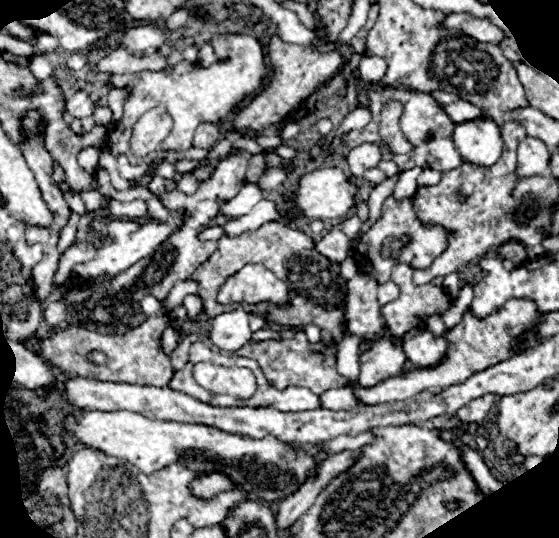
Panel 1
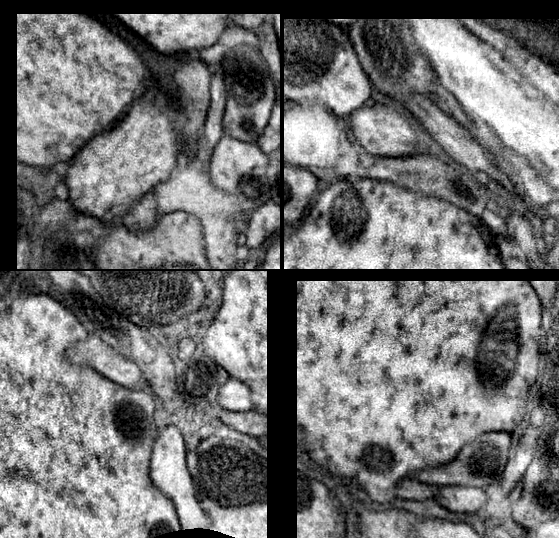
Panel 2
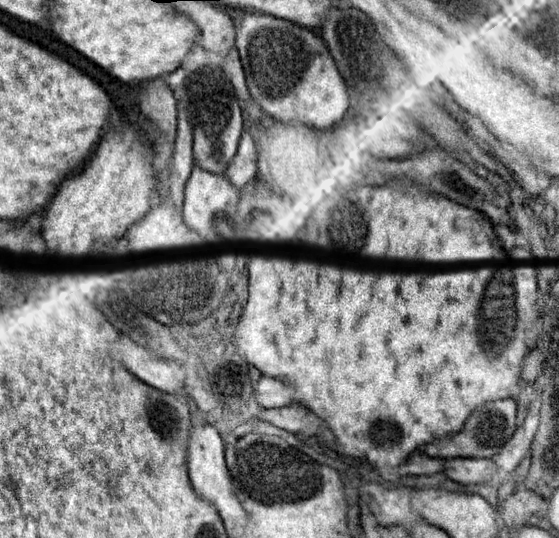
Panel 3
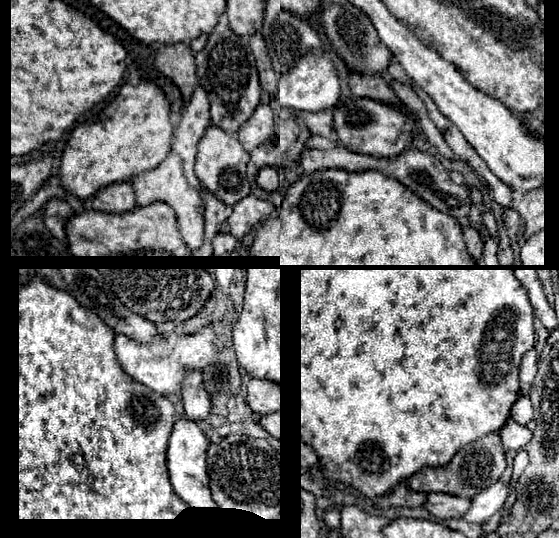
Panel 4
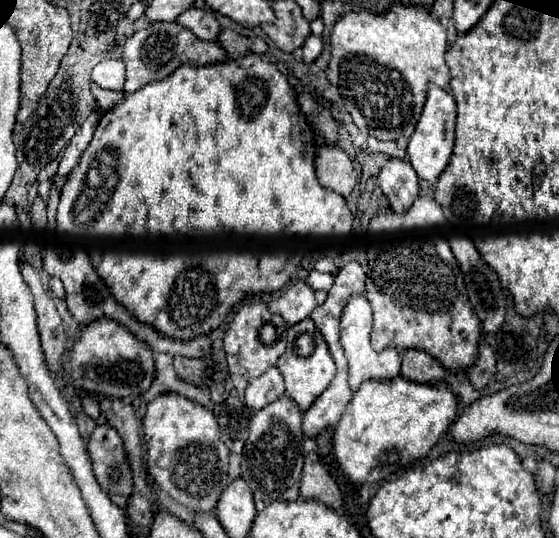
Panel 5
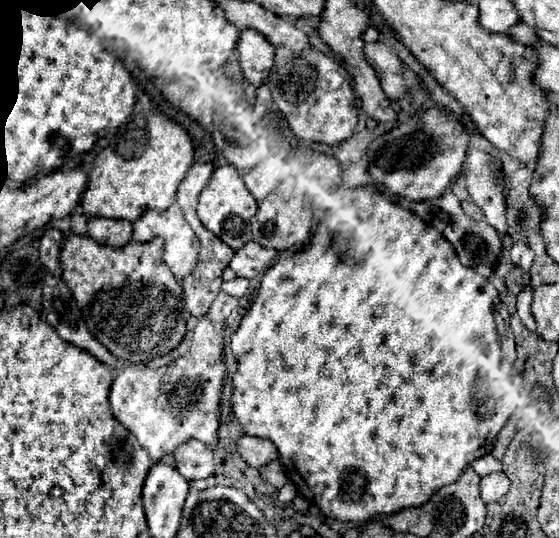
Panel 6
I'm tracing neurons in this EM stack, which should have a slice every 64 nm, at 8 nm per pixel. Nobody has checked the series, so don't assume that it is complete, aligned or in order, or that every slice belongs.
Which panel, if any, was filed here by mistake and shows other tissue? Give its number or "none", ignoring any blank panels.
1

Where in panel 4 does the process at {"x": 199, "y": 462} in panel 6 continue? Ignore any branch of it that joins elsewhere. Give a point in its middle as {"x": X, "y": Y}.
{"x": 198, "y": 404}

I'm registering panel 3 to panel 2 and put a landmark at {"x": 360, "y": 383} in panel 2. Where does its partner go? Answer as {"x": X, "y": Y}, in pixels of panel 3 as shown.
{"x": 362, "y": 359}

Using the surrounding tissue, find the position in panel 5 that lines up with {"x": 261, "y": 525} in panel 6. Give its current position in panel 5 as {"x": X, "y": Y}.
{"x": 346, "y": 85}

